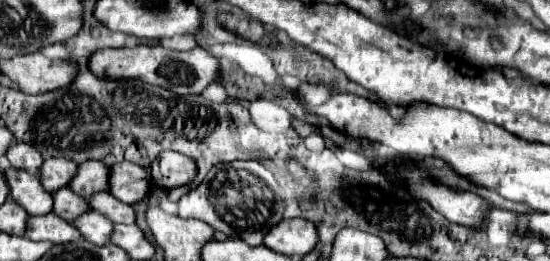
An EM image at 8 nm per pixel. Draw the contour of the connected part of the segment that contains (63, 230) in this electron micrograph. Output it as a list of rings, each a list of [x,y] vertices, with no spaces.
[[[48,213],[48,215],[38,215],[38,217],[28,217],[26,237],[32,241],[50,241],[54,245],[60,245],[60,243],[76,241],[82,235],[68,221],[56,217],[54,213]]]

